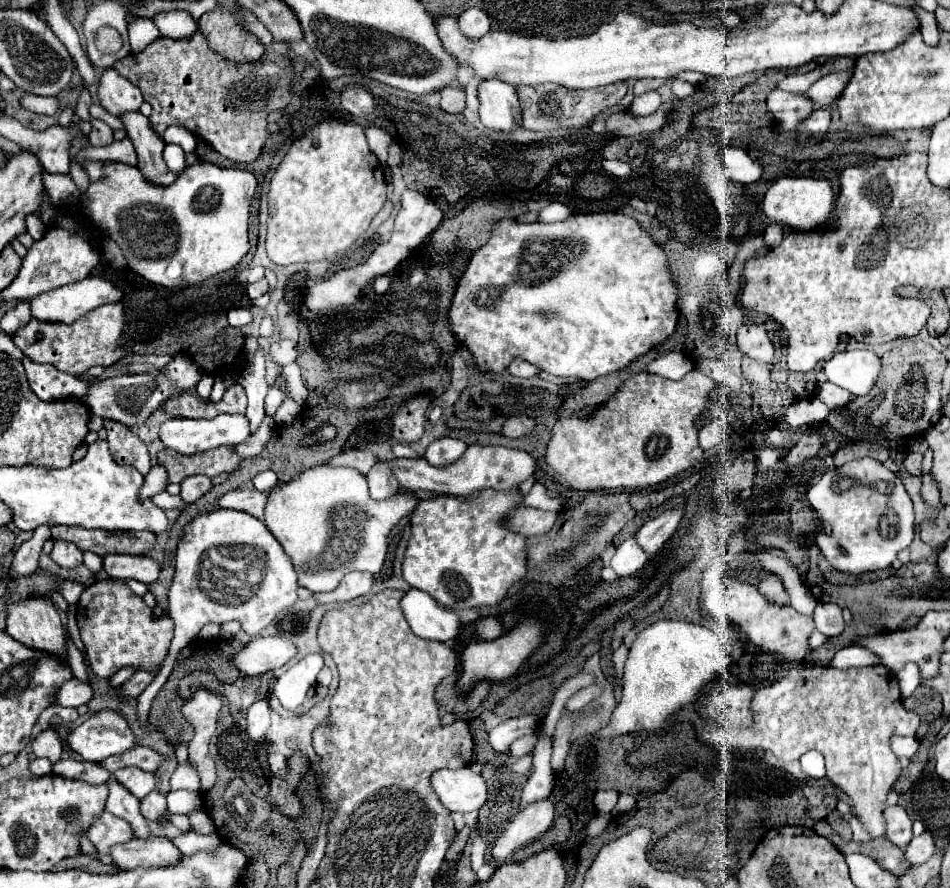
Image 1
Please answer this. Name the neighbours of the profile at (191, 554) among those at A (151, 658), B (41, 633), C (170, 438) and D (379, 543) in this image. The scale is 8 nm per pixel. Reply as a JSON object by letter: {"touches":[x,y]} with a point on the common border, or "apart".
{"A":{"touches":[170,640]},"B":"apart","C":"apart","D":{"touches":[283,550]}}

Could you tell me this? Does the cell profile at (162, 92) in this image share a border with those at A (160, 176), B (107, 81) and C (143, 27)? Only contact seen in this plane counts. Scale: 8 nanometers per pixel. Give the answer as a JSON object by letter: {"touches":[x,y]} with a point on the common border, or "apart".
{"A":{"touches":[152,128]},"B":{"touches":[130,81]},"C":{"touches":[146,46]}}

